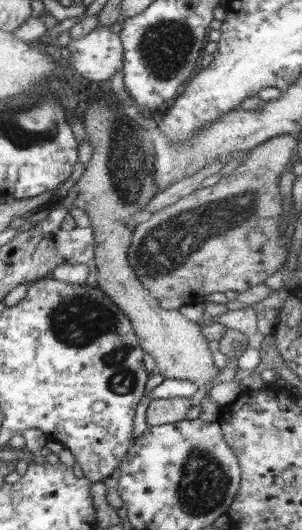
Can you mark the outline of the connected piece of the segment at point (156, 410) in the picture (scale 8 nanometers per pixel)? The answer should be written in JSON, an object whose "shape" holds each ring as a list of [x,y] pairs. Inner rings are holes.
{"shape":[[[155,398],[149,402],[145,419],[149,426],[166,425],[184,420],[190,408],[190,398]]]}

